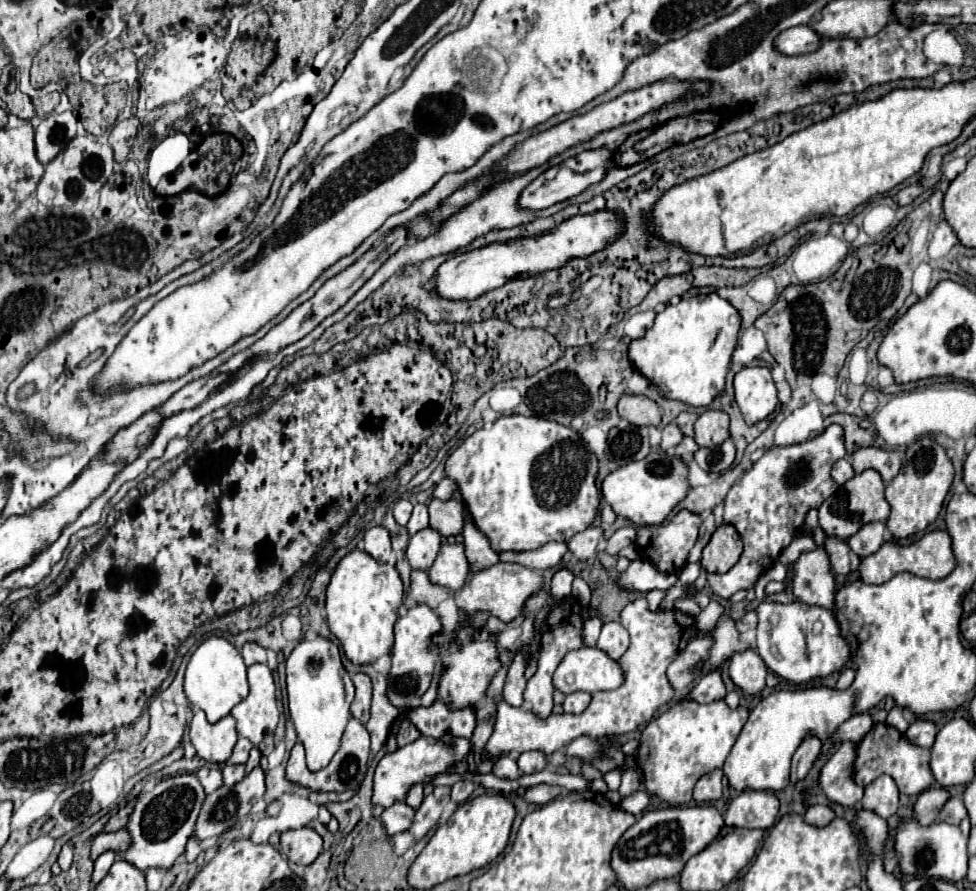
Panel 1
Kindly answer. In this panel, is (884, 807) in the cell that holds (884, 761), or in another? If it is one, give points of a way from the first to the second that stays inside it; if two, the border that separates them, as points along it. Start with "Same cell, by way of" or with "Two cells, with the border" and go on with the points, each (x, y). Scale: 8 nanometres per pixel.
Two cells, with the border (864, 786), (870, 785), (875, 779), (877, 779), (877, 777), (879, 777), (879, 775), (887, 774), (895, 780), (898, 790), (900, 791), (900, 794)

